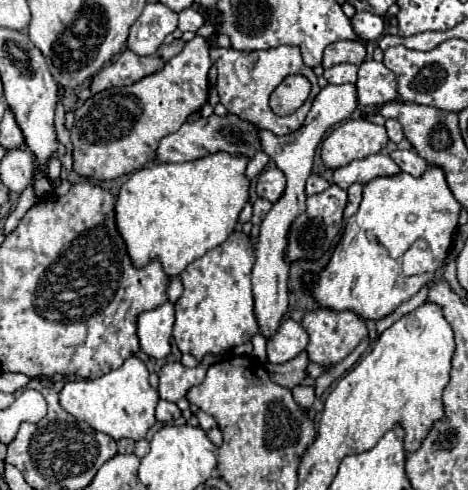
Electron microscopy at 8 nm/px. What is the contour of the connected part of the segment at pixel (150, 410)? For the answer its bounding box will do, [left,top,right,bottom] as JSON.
[60,356,158,440]

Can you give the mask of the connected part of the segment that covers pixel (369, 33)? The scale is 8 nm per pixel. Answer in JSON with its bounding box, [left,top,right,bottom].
[352,12,384,40]

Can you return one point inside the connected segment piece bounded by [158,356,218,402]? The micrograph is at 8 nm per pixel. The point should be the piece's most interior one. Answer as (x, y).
(175, 380)

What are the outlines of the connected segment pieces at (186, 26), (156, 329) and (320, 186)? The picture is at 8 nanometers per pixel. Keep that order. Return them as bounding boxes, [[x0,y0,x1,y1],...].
[[178,8,206,32],[138,302,174,360],[306,174,330,196]]

